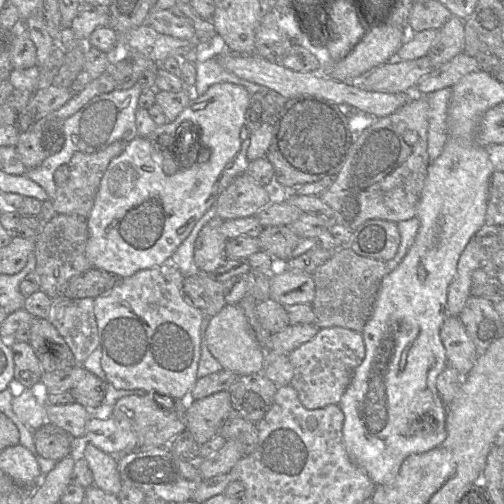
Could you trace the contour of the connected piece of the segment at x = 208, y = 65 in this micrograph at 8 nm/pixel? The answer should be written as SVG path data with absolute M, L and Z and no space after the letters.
M201 57L196 63L196 83L189 88L191 101L203 95L211 86L220 83L232 83L243 86L250 96L259 92L257 84L243 80L224 69L215 57Z

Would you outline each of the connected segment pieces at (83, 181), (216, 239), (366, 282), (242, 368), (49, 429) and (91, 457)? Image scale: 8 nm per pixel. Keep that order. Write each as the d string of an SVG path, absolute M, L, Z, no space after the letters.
M117 141L96 153L75 153L68 163L69 175L67 180L56 187L53 207L57 214L77 214L88 217L99 190L101 179L111 160L119 156L126 148L127 142Z
M219 217L211 219L199 232L195 241L193 260L201 272L212 274L227 261L227 239L221 233L225 220Z
M349 246L335 250L334 255L312 273L315 297L311 303L315 315L314 324L319 328L342 327L362 332L369 320L382 279L388 274L386 262L356 254Z
M225 305L210 319L206 330L207 348L224 370L232 371L239 376L261 373L267 352L258 343L253 330L238 305Z
M45 422L34 431L33 441L40 456L54 461L61 461L74 450L73 438L62 428Z
M88 442L81 444L80 456L87 461L92 471L93 484L107 493L117 495L122 487L118 458Z

